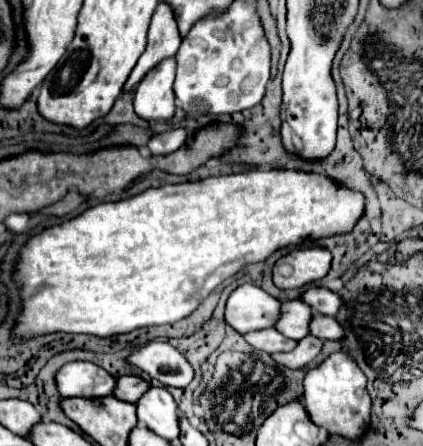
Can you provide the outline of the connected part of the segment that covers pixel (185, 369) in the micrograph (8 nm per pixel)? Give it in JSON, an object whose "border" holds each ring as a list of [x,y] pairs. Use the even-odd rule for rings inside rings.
{"border":[[[150,341],[128,361],[168,387],[186,387],[194,379],[194,369],[188,359],[168,343]]]}

